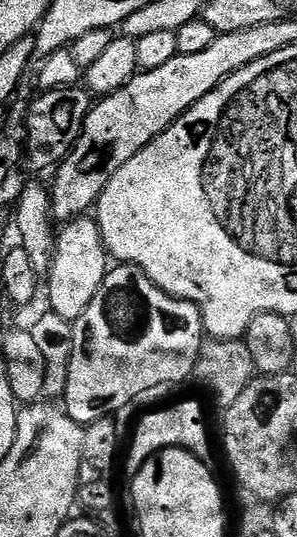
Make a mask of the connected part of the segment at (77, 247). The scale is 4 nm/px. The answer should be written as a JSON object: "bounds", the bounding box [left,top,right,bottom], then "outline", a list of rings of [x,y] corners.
{"bounds":[46,216,110,323],"outline":[[[79,216],[71,221],[65,221],[62,229],[55,235],[56,250],[52,256],[52,267],[46,275],[46,290],[48,286],[48,305],[47,309],[56,313],[62,319],[74,323],[86,308],[90,308],[90,300],[94,300],[94,292],[102,288],[102,280],[107,276],[110,269],[110,255],[104,246],[100,226],[96,223],[95,217]]]}

